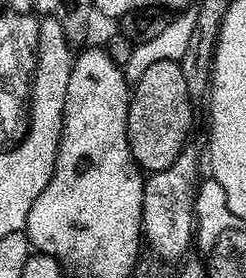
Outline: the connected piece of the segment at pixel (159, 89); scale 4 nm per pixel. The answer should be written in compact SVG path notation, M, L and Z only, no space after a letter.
M178 61L150 65L137 78L129 98L127 133L132 156L143 172L160 172L178 159L189 142L188 135L194 121L192 107L194 101L189 97L186 77Z

